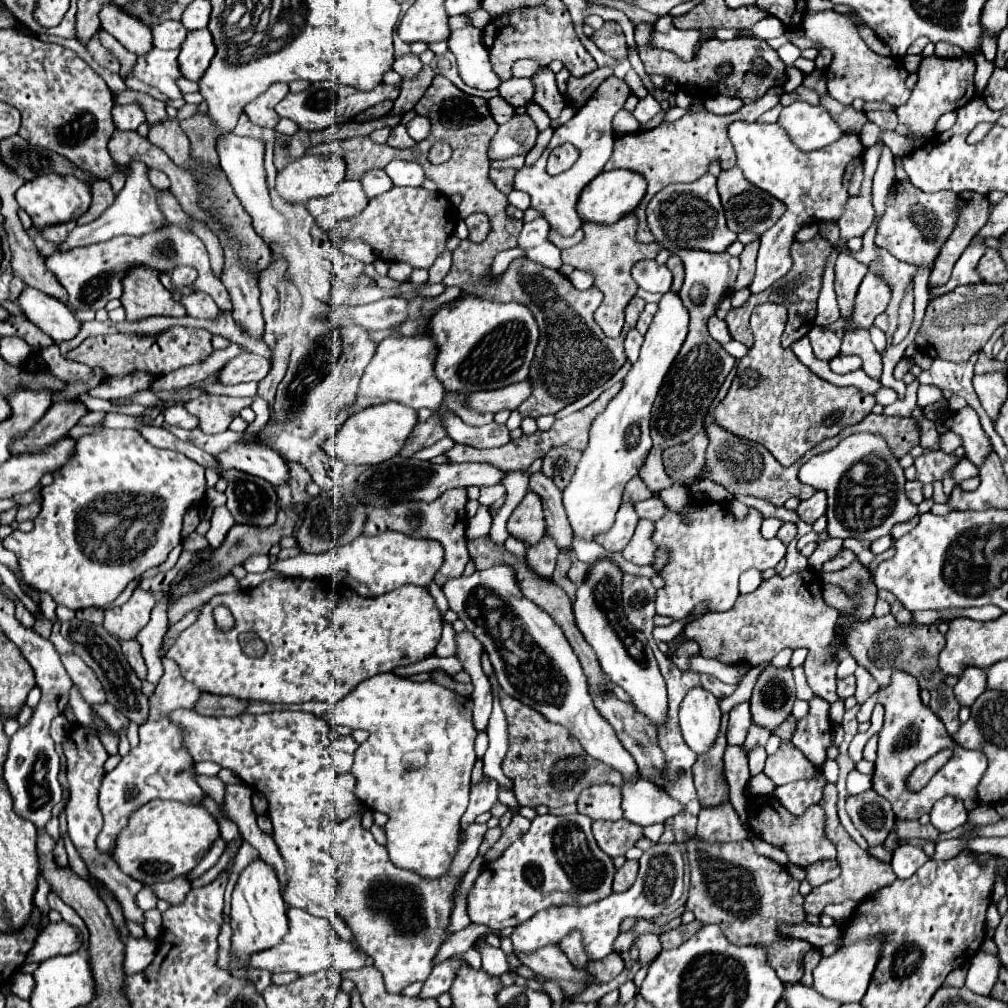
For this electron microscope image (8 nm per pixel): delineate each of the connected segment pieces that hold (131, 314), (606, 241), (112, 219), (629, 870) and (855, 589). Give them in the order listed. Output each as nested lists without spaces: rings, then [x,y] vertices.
[[[146,267],[130,269],[124,279],[124,293],[120,297],[126,309],[128,321],[140,321],[144,317],[184,317],[186,309],[172,299],[172,293],[164,289],[158,275]]]
[[[634,213],[622,217],[620,221],[612,223],[612,225],[598,225],[598,223],[584,223],[582,231],[584,231],[584,239],[562,251],[562,261],[572,265],[574,269],[584,269],[584,271],[592,271],[596,277],[596,287],[604,293],[604,301],[600,303],[600,307],[594,313],[596,323],[602,327],[604,335],[608,337],[618,337],[624,325],[624,307],[626,301],[630,301],[636,295],[636,281],[630,275],[630,269],[636,261],[642,259],[654,259],[660,251],[658,243],[640,243],[636,241],[636,229],[638,229],[638,217]]]
[[[136,161],[136,163],[130,163],[128,167],[130,167],[130,175],[126,177],[126,187],[118,193],[116,201],[104,211],[104,215],[100,215],[92,223],[74,227],[68,233],[68,237],[60,243],[60,251],[68,251],[68,249],[76,249],[76,247],[108,241],[108,239],[112,239],[116,235],[144,235],[144,233],[156,231],[156,229],[166,225],[166,219],[160,213],[158,201],[156,201],[158,199],[158,189],[152,187],[152,183],[148,181],[146,165]]]
[[[626,861],[626,863],[616,871],[614,891],[616,891],[616,893],[622,893],[622,891],[626,891],[628,887],[632,887],[632,883],[636,881],[636,875],[638,875],[638,861]]]
[[[854,561],[850,567],[836,571],[836,573],[822,573],[822,583],[834,583],[842,587],[850,597],[862,601],[856,615],[858,617],[870,617],[874,613],[874,601],[876,601],[876,585],[872,581],[872,573],[860,563]]]

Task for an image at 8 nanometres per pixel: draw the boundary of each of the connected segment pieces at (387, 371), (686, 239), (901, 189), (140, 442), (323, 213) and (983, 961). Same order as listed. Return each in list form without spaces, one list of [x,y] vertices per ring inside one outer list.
[[[418,333],[412,337],[388,337],[378,345],[378,351],[362,375],[362,383],[354,401],[356,409],[366,409],[372,405],[382,405],[388,401],[404,403],[412,409],[428,407],[432,413],[438,413],[444,401],[444,387],[434,375],[436,345],[428,333]]]
[[[704,175],[694,183],[672,183],[658,191],[648,203],[648,225],[656,241],[670,253],[676,253],[678,249],[702,249],[720,253],[736,241],[736,233],[726,227],[714,175]]]
[[[900,183],[898,187],[892,189],[886,213],[878,223],[876,245],[892,253],[898,261],[932,269],[932,263],[938,257],[944,241],[956,227],[958,219],[956,201],[958,195],[952,191],[924,193],[916,189],[912,183]]]
[[[102,429],[76,439],[68,463],[54,473],[52,485],[42,489],[42,511],[34,519],[34,529],[30,533],[14,531],[2,545],[18,557],[24,581],[52,595],[58,605],[72,611],[104,607],[112,603],[132,579],[166,561],[168,553],[180,543],[184,515],[194,505],[200,505],[204,497],[204,467],[196,461],[178,451],[152,447],[134,429]]]
[[[344,179],[344,183],[339,183],[332,195],[324,199],[310,199],[306,203],[308,211],[324,231],[334,229],[340,219],[358,215],[366,205],[368,197],[364,195],[362,183],[354,179]]]
[[[978,951],[974,959],[970,961],[970,971],[966,977],[966,987],[978,995],[990,995],[992,987],[998,981],[998,971],[1002,967],[1002,961],[998,955]]]

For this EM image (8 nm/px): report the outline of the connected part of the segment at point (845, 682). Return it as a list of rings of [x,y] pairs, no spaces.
[[[850,675],[850,677],[846,677],[846,679],[842,679],[842,681],[838,683],[838,695],[840,695],[842,699],[854,695],[854,691],[856,691],[856,679],[854,679],[854,675]]]

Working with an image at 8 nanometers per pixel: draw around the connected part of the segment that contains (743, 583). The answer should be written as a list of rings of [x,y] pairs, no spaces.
[[[744,571],[744,575],[740,575],[740,593],[756,591],[762,581],[764,581],[762,573],[758,573],[758,571]]]

